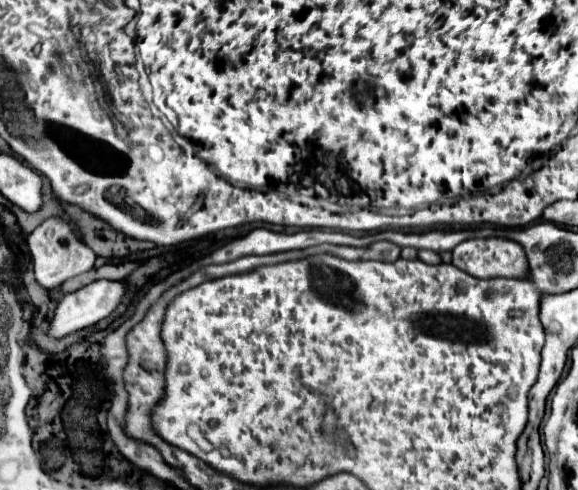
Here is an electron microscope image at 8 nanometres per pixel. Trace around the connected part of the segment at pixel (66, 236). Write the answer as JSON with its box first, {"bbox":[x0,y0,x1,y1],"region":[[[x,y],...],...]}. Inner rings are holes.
{"bbox":[28,217,96,289],"region":[[[51,217],[45,220],[40,227],[36,227],[28,235],[28,249],[34,261],[36,281],[46,289],[58,289],[66,279],[90,271],[96,261],[96,253],[74,233],[68,220],[62,217]]]}

